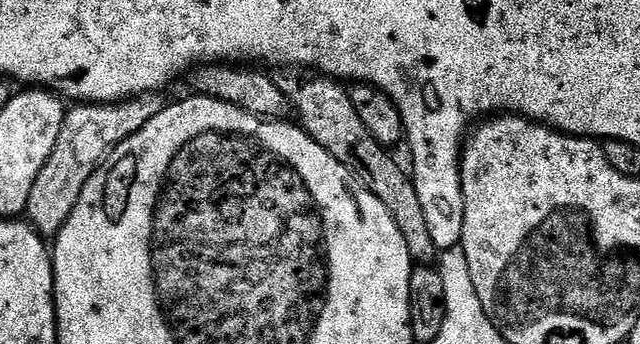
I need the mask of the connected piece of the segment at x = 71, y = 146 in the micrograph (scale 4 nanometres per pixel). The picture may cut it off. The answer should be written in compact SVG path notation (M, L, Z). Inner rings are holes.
M127 99L120 103L78 103L65 113L61 133L49 160L38 173L29 194L25 216L44 238L56 237L77 206L81 192L103 159L121 142L140 131L155 115L158 105L148 99Z

